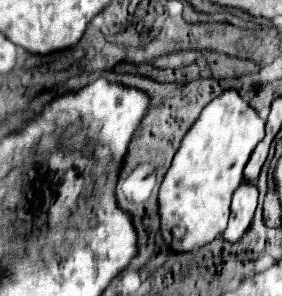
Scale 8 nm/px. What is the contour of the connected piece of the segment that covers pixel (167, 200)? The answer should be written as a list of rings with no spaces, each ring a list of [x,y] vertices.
[[[225,90],[217,96],[209,106],[201,112],[197,124],[183,138],[171,168],[167,170],[161,190],[159,190],[159,220],[161,220],[161,236],[171,252],[193,252],[207,244],[211,244],[225,228],[229,220],[229,204],[231,196],[243,180],[243,168],[253,152],[253,148],[265,136],[265,122],[251,108],[247,100],[243,100],[237,90]]]

